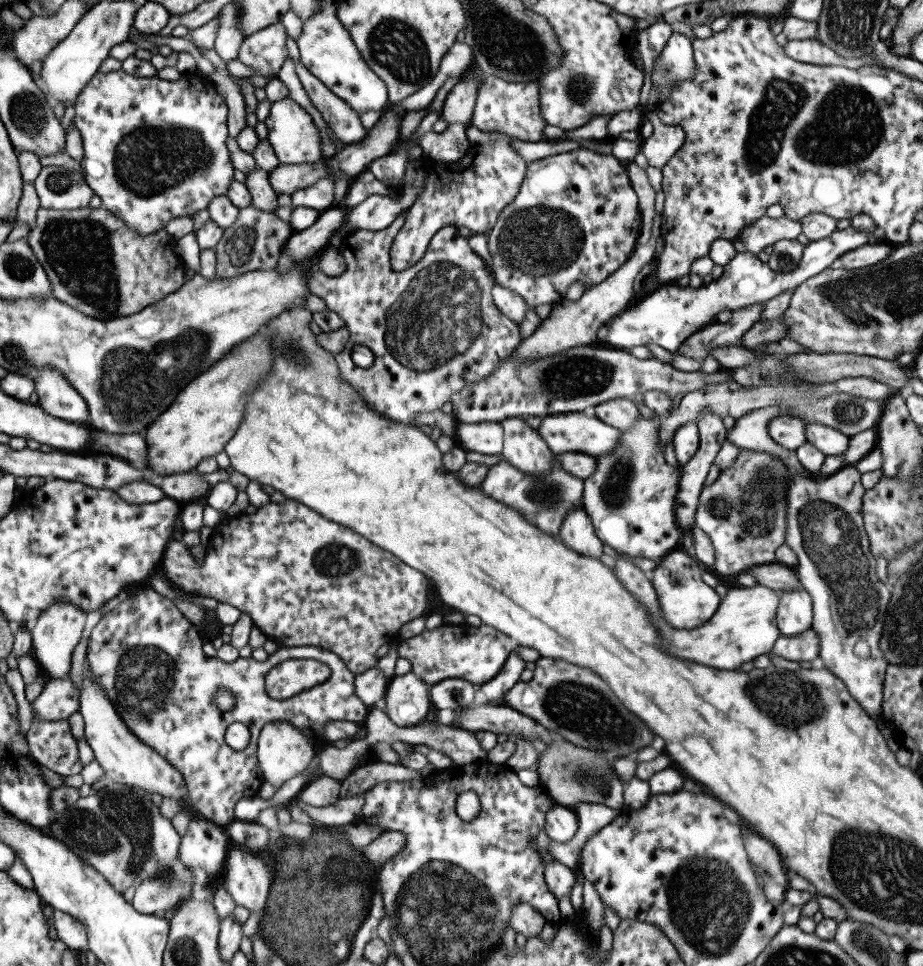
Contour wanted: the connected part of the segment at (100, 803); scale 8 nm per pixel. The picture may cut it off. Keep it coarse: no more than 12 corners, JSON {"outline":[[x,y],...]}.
{"outline":[[108,781],[41,829],[123,893],[172,873],[180,835]]}

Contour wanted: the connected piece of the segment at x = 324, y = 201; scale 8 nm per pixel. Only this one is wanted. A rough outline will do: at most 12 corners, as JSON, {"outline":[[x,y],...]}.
{"outline":[[321,177],[290,194],[292,207],[320,212],[333,205],[333,181]]}

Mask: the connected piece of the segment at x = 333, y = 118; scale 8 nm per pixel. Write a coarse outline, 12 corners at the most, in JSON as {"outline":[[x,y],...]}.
{"outline":[[301,63],[297,79],[324,124],[343,145],[365,139],[357,111]]}

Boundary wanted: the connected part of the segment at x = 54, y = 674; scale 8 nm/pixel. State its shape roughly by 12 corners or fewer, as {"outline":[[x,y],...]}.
{"outline":[[55,599],[29,627],[41,674],[68,676],[87,622],[81,607]]}

